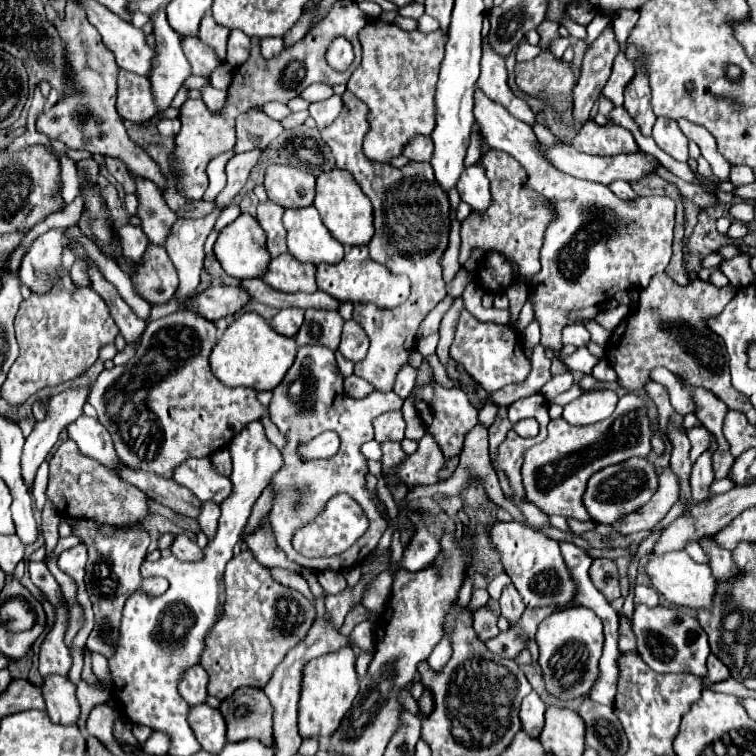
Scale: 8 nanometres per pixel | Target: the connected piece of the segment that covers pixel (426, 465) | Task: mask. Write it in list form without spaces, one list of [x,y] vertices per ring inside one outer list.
[[[425,434],[419,442],[417,452],[411,454],[407,462],[403,462],[403,466],[399,466],[399,478],[403,478],[403,482],[409,488],[417,484],[435,484],[437,470],[443,464],[445,464],[445,456],[439,444],[431,434]]]

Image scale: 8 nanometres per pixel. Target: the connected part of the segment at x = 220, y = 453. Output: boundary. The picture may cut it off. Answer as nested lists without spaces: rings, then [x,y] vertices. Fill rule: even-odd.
[[[219,448],[215,450],[213,454],[209,454],[209,460],[211,464],[215,466],[215,470],[221,474],[221,476],[229,476],[231,474],[231,454],[227,448]]]

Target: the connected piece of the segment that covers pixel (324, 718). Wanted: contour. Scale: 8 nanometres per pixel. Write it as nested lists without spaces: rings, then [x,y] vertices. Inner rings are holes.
[[[343,646],[335,652],[323,654],[303,668],[303,680],[301,680],[301,698],[299,698],[299,734],[301,738],[321,738],[331,736],[341,718],[351,708],[353,698],[357,696],[359,682],[355,672],[355,652],[349,646]]]

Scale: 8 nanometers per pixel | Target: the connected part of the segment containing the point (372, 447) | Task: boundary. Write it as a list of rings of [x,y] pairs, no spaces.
[[[371,440],[371,442],[367,442],[367,444],[363,446],[363,454],[365,454],[367,460],[377,460],[377,462],[381,462],[381,446],[379,446],[375,440]]]

